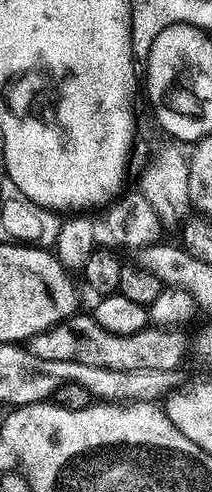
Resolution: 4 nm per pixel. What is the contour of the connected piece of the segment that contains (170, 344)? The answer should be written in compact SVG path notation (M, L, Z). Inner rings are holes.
M75 314L61 324L50 328L33 336L28 341L28 347L36 358L48 358L52 362L84 362L84 366L104 366L108 370L168 370L178 372L181 364L186 360L186 351L189 353L192 348L191 341L178 328L160 328L157 326L147 326L134 334L112 334L109 330L104 330L103 326L94 320L93 315Z

